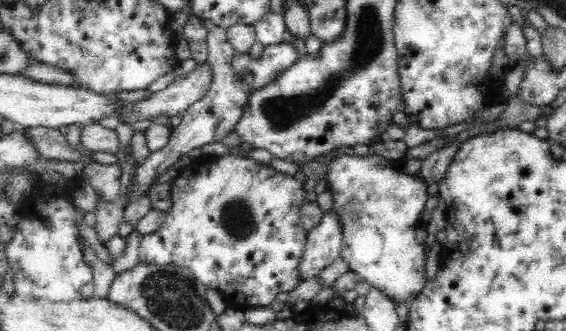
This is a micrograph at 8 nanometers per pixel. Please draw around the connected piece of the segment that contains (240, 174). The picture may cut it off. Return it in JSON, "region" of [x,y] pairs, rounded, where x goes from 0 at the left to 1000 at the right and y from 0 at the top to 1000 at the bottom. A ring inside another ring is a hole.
{"region":[[[396,468],[343,483],[316,517],[302,559],[306,622],[295,637],[284,689],[249,716],[244,749],[247,792],[279,804],[306,795],[332,810],[367,873],[382,873],[405,921],[426,940],[473,927],[528,864],[534,849],[528,795],[544,704],[528,656],[539,610],[537,568],[521,535],[436,474]]]}

